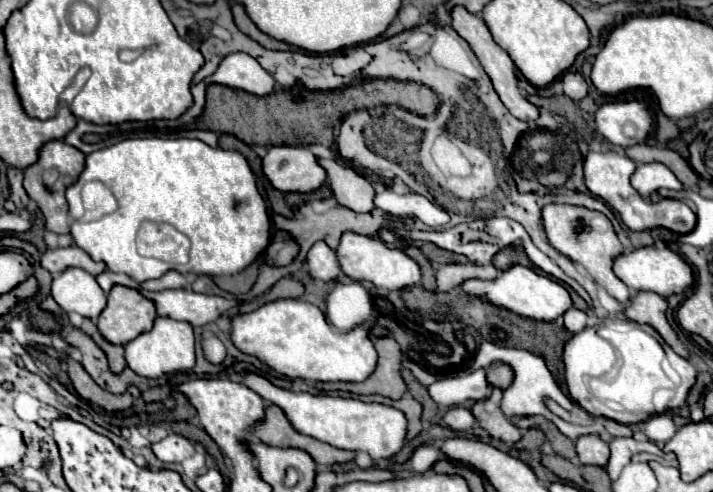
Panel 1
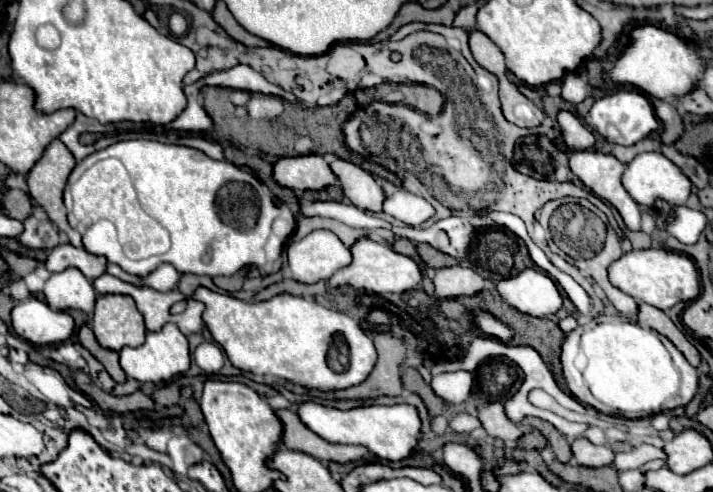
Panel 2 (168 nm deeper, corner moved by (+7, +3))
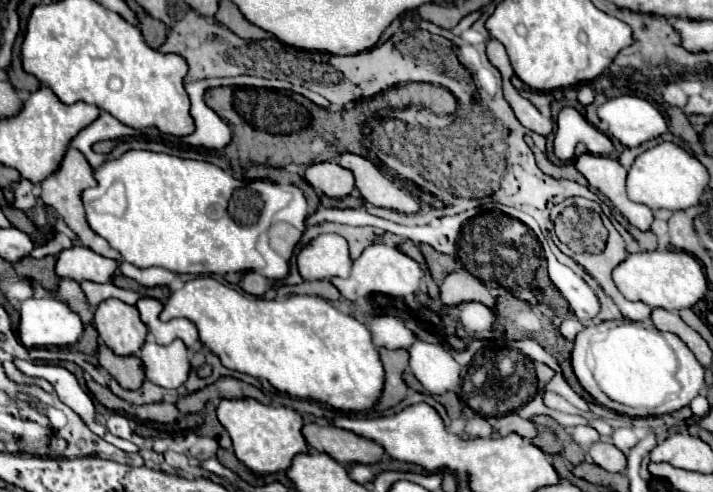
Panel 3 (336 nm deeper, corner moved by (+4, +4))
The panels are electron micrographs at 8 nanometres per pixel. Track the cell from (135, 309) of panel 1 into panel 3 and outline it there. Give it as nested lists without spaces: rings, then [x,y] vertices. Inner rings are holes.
[[[116,298],[104,300],[98,306],[94,326],[102,342],[118,356],[136,354],[148,336],[148,330],[140,320],[138,308],[124,304]]]

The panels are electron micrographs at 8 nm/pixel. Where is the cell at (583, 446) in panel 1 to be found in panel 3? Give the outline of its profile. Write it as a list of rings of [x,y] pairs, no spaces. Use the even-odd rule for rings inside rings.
[[[594,442],[588,454],[600,468],[608,472],[622,472],[626,468],[626,456],[610,442]]]

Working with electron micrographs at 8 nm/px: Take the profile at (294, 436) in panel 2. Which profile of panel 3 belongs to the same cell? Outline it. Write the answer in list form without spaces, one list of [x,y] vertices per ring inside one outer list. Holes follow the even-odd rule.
[[[304,424],[302,434],[312,450],[326,452],[340,464],[352,464],[352,462],[372,464],[378,462],[384,452],[384,448],[378,446],[376,442],[334,426]]]

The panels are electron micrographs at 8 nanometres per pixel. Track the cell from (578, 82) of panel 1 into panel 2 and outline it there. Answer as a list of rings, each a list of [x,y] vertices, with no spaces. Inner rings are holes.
[[[569,73],[563,81],[561,81],[561,87],[563,87],[563,97],[567,99],[567,101],[571,101],[573,105],[577,105],[579,101],[583,101],[585,97],[587,97],[587,91],[589,91],[589,87],[587,87],[587,83],[577,75],[577,73]]]

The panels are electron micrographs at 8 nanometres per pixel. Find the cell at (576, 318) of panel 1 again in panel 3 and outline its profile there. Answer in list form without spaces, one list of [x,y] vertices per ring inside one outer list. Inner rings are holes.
[[[566,316],[566,318],[564,318],[564,322],[562,322],[562,326],[560,326],[560,332],[562,332],[562,336],[564,336],[564,338],[574,340],[574,338],[576,338],[576,334],[578,334],[582,328],[584,328],[584,326],[582,326],[576,318]]]

